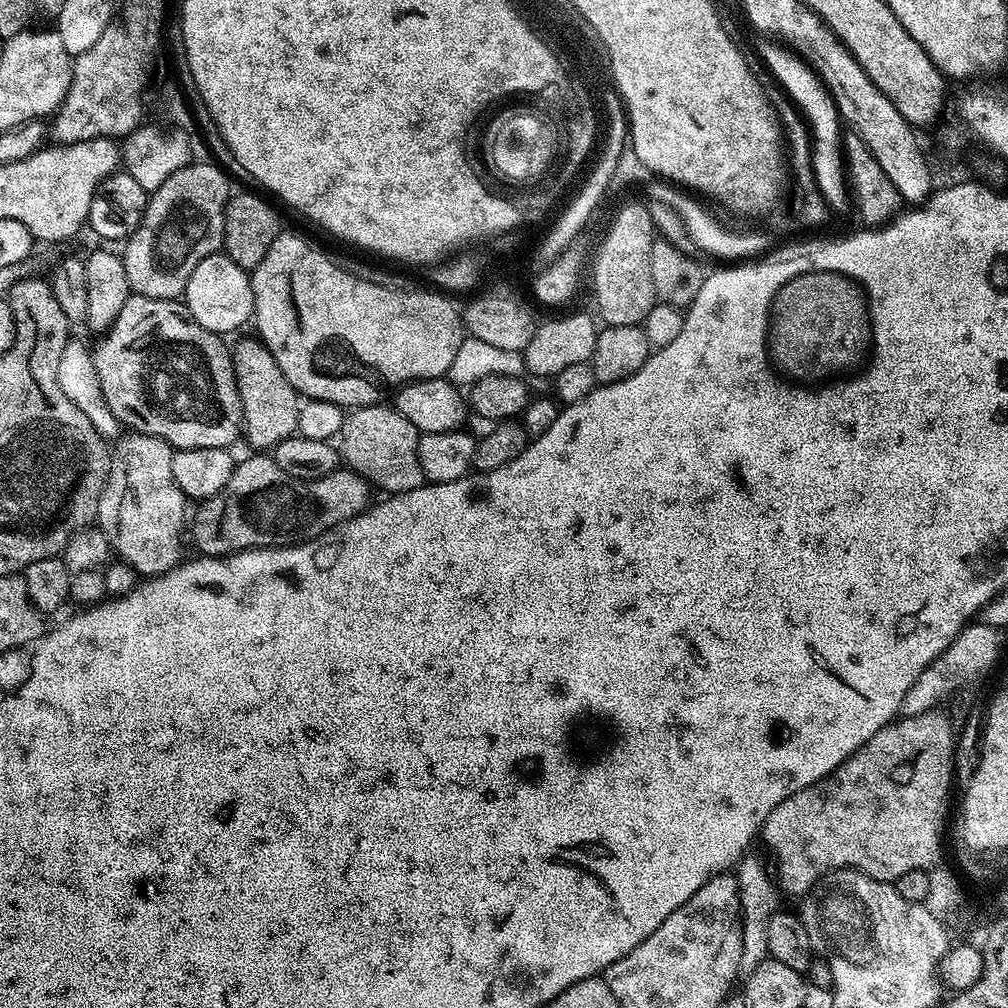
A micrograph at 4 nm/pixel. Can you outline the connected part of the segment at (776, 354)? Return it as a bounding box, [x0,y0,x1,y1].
[770,270,872,382]

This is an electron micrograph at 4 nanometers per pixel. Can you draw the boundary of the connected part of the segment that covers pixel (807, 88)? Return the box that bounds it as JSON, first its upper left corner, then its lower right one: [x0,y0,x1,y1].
[756,38,850,209]

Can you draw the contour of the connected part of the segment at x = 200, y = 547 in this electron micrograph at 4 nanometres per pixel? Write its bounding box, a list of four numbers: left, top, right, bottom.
[190,454,370,556]

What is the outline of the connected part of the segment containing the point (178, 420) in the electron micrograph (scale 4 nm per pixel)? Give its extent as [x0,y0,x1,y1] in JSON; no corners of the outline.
[92,295,244,449]

